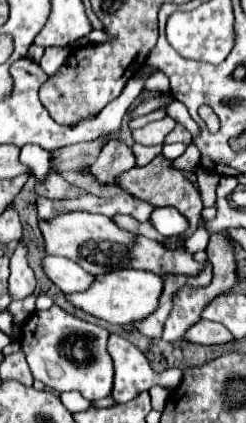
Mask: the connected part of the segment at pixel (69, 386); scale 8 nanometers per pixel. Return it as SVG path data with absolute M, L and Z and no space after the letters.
M51 306L49 310L35 312L33 318L29 318L23 324L21 330L25 332L23 340L21 340L21 350L27 356L27 364L29 364L35 380L41 380L45 386L49 386L55 392L77 390L87 400L101 400L101 398L109 396L109 392L113 388L113 362L109 360L109 354L105 350L107 338L109 338L109 332L105 328L101 328L97 324L91 324L91 322L85 322L85 320L73 316L73 314L67 314L59 306Z

